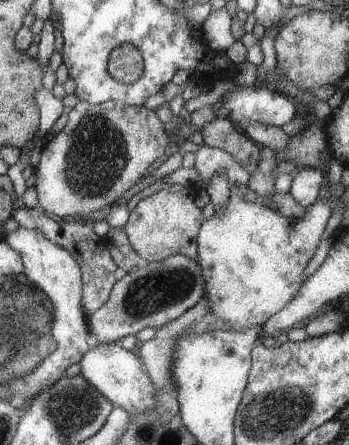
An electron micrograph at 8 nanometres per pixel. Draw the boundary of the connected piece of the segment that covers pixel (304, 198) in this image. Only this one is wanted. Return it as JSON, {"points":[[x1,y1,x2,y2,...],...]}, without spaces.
{"points":[[307,168,293,173,290,195,305,210,319,200,320,189,323,188,323,175,319,169]]}

